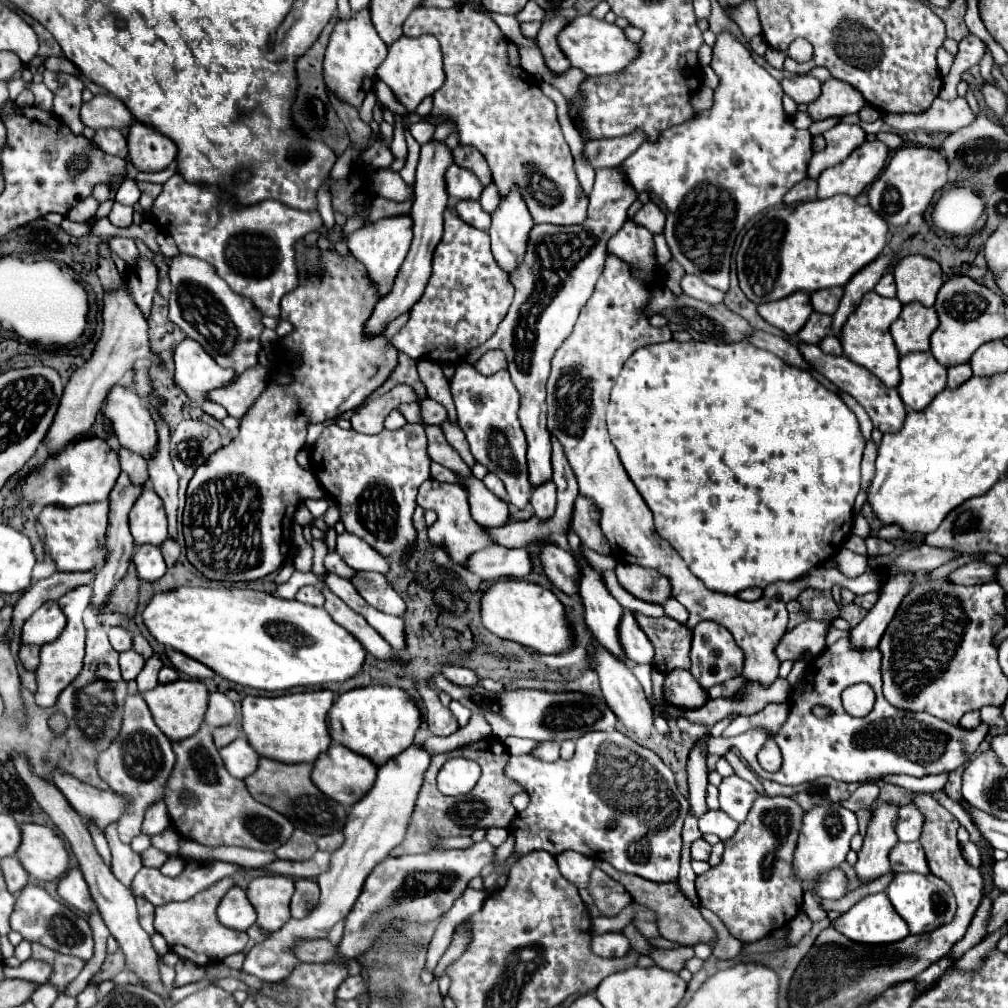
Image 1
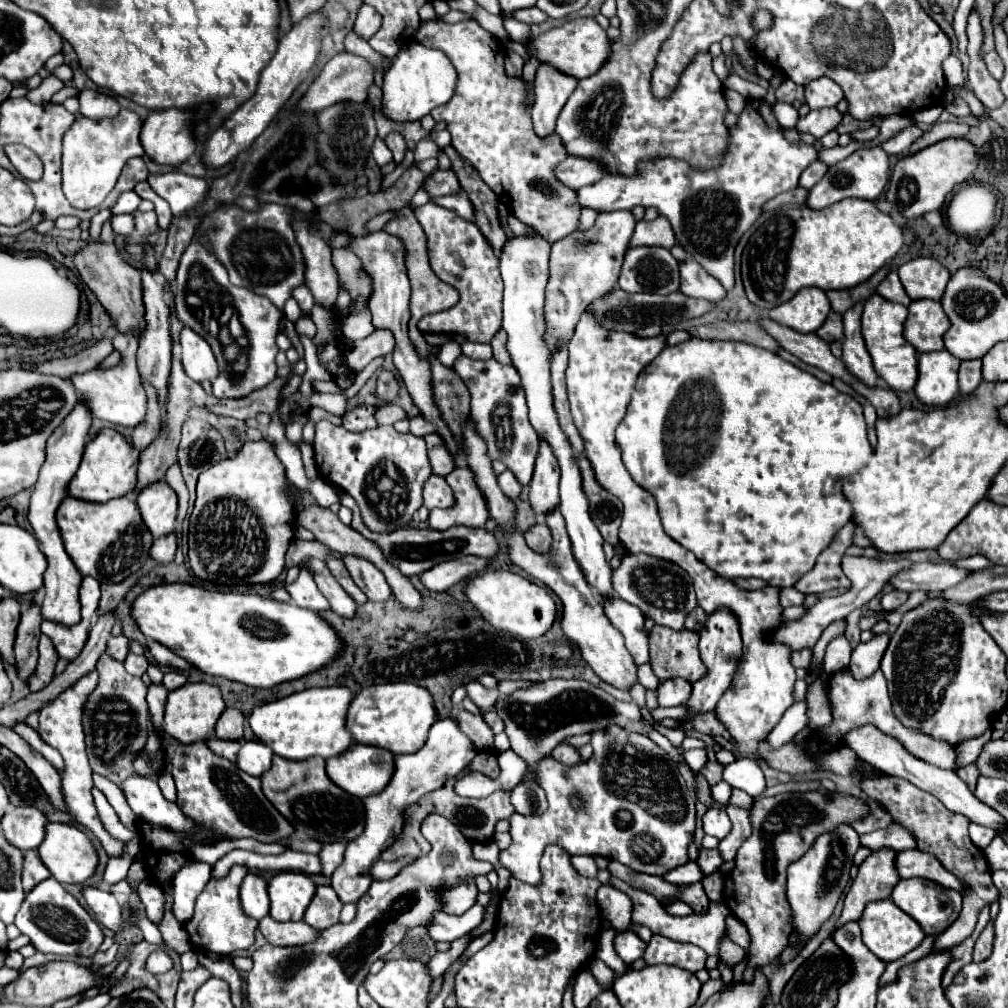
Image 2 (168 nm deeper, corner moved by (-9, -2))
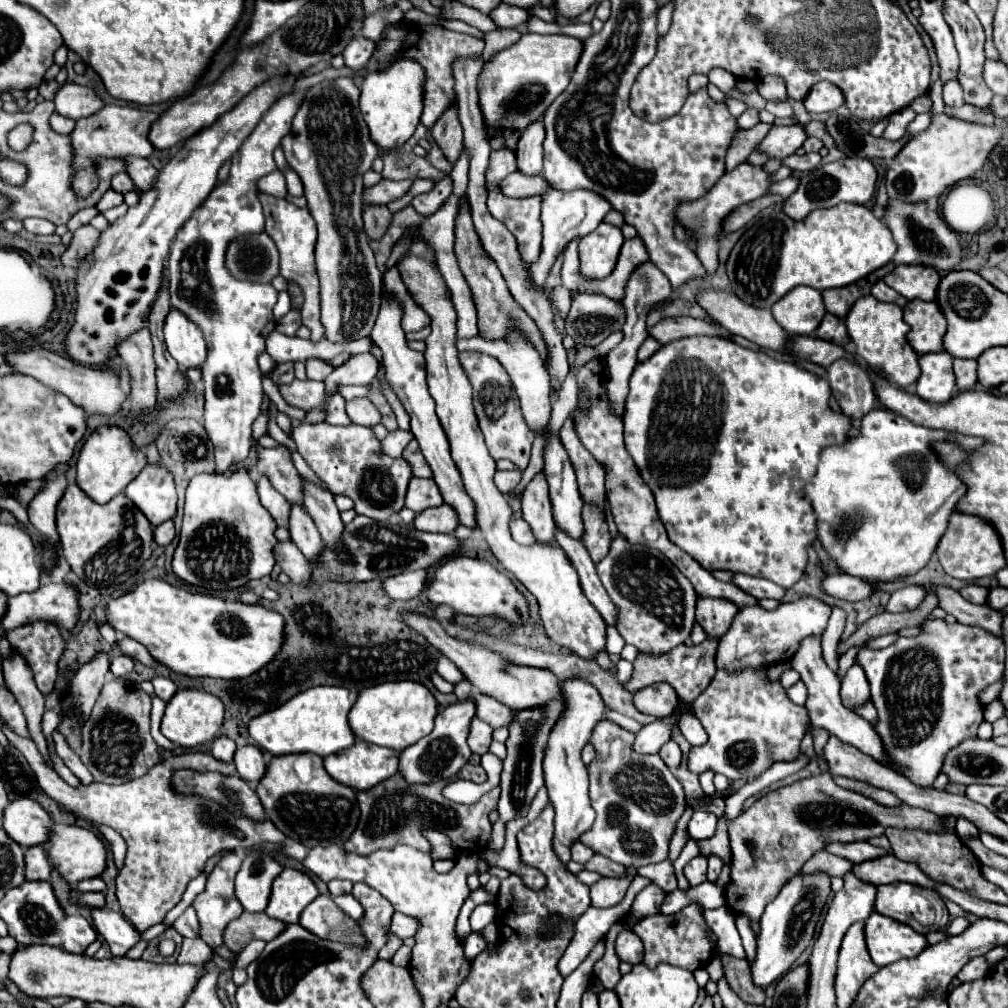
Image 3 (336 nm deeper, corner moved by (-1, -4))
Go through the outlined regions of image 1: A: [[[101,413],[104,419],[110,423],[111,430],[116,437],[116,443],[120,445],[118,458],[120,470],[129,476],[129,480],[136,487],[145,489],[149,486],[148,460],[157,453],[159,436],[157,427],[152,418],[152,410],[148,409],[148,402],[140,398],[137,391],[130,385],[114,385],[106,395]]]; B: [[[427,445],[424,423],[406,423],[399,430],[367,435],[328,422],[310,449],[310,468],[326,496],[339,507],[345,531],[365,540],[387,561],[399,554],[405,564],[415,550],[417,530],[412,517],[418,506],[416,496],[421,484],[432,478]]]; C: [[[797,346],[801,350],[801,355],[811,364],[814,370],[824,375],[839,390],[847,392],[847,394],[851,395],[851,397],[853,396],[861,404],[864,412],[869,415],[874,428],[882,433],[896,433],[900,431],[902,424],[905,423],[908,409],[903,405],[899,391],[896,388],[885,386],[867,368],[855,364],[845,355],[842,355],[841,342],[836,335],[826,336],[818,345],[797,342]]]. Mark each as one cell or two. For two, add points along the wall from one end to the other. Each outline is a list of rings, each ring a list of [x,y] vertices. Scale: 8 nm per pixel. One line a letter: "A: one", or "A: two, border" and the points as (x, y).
A: two, border (120, 447), (122, 446), (138, 453), (147, 461)
B: one
C: two, border (819, 345), (825, 353), (842, 355)

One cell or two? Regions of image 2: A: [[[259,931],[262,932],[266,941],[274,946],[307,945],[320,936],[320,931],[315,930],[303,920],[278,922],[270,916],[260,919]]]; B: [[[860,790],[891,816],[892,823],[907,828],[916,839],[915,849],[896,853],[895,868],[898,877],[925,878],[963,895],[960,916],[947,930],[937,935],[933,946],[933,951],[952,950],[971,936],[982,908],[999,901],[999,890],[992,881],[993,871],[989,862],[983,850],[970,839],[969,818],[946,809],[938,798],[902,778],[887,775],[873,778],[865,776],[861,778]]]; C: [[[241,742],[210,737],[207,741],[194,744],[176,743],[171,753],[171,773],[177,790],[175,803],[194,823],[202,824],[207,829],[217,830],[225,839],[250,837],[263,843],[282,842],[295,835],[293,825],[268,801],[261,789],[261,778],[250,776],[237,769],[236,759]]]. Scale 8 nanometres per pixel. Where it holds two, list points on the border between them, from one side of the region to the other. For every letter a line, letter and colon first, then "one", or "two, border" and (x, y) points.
A: one
B: two, border (915, 849), (931, 853), (958, 879), (964, 894)
C: two, border (206, 741), (205, 743), (215, 753), (235, 763)

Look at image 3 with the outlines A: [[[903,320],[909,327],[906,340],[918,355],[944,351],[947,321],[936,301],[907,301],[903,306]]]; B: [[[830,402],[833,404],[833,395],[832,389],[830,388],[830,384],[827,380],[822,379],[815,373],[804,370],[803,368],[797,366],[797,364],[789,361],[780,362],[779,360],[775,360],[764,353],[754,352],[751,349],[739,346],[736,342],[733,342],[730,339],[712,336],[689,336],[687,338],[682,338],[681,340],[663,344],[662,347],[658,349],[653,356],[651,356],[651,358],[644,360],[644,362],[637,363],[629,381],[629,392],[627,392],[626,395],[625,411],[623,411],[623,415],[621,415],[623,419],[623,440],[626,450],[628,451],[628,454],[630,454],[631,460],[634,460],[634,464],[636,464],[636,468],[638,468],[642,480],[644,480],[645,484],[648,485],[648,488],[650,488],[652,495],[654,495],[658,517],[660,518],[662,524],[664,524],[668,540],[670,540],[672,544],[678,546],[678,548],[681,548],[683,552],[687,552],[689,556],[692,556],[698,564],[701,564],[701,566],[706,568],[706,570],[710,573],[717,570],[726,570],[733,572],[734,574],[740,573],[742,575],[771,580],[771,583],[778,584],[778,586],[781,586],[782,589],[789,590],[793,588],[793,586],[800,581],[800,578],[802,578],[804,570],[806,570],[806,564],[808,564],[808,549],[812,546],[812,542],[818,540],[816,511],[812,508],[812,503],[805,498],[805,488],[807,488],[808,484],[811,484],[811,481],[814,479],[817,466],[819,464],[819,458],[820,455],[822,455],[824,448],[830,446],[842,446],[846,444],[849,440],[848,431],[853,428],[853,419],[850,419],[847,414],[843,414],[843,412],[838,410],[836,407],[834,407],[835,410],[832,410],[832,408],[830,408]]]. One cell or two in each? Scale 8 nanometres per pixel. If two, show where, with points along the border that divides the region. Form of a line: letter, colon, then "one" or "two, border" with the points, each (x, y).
A: one
B: one

